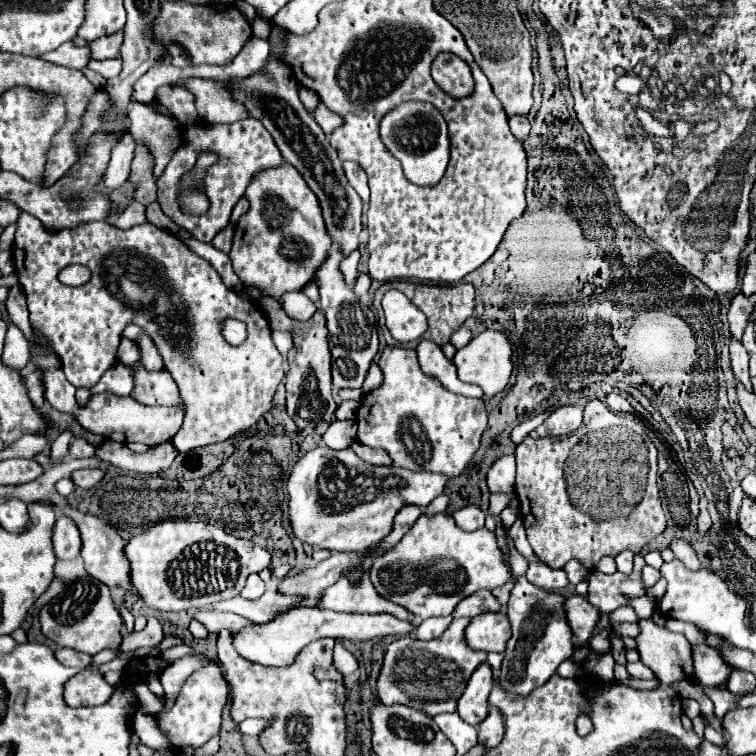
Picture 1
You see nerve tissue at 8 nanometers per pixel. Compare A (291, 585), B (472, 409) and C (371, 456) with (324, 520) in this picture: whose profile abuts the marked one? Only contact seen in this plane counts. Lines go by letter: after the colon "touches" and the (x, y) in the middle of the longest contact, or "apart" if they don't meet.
A: touches (343, 552)
B: touches (421, 470)
C: touches (367, 462)

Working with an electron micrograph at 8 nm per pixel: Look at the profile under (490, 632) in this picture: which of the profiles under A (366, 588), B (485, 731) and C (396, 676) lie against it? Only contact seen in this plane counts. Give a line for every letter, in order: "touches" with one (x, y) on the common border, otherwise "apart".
A: apart
B: apart
C: touches (468, 644)

